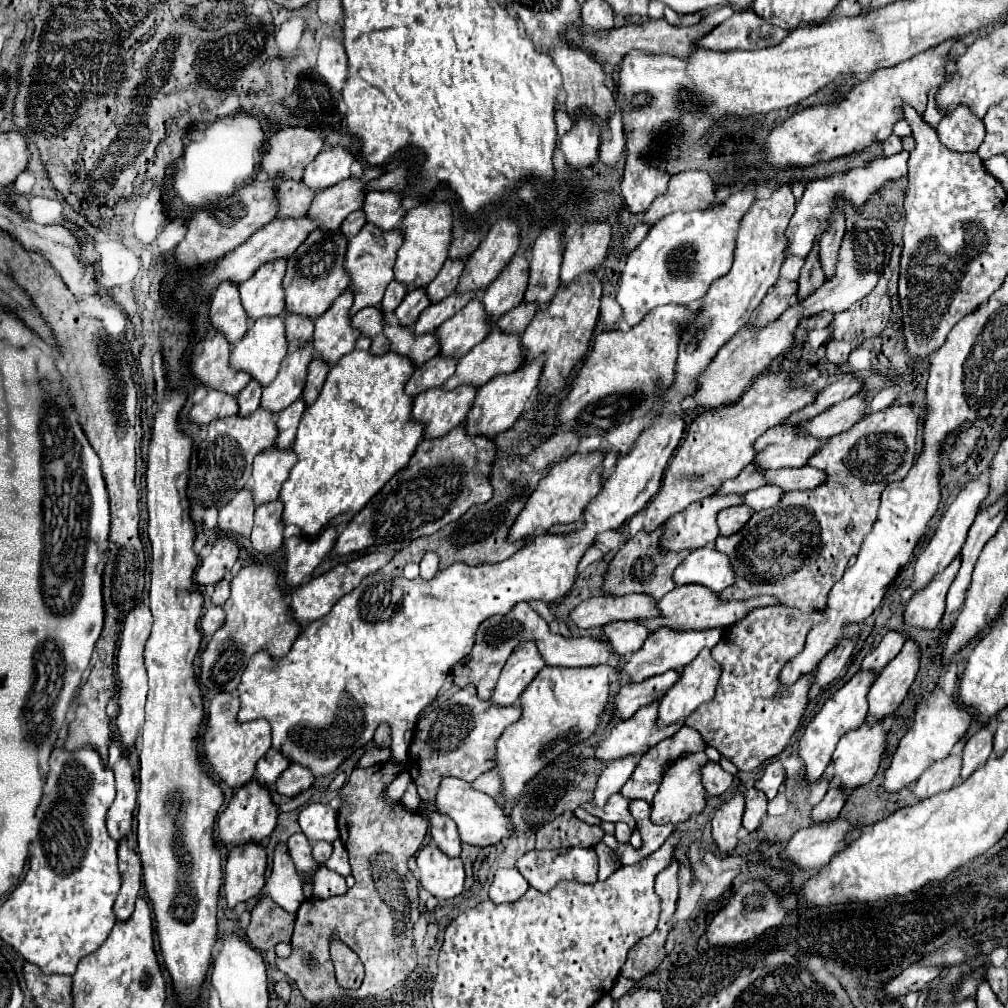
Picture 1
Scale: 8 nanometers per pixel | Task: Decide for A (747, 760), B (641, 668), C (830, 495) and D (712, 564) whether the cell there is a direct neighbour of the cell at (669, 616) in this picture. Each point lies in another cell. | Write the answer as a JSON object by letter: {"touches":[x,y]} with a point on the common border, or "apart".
{"A":{"touches":[749,613]},"B":{"touches":[686,630]},"C":{"touches":[749,598]},"D":{"touches":[700,585]}}

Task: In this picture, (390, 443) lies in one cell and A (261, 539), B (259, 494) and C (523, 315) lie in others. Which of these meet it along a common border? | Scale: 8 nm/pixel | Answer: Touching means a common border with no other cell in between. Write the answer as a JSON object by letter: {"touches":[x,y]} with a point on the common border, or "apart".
{"A":{"touches":[282,512]},"B":{"touches":[289,471]},"C":"apart"}

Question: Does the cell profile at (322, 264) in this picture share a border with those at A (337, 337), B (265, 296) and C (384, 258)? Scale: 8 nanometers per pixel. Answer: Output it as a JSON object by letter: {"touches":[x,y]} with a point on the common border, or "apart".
{"A":{"touches":[330,304]},"B":{"touches":[282,286]},"C":{"touches":[343,263]}}

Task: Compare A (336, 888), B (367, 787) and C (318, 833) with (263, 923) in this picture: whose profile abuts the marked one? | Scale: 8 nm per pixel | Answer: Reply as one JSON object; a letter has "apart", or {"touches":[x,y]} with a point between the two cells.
{"A":"apart","B":{"touches":[293,929]},"C":"apart"}

